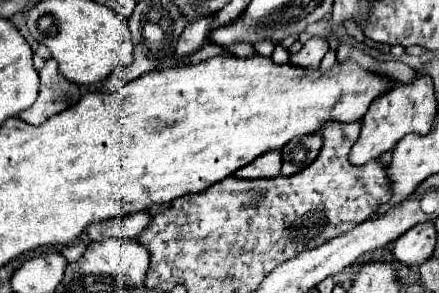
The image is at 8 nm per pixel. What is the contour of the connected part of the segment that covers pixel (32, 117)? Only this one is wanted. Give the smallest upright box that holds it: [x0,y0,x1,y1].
[19,59,81,125]

